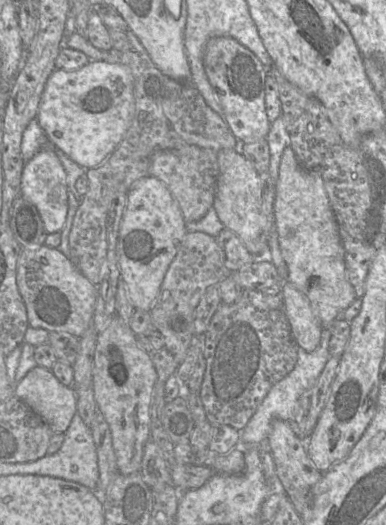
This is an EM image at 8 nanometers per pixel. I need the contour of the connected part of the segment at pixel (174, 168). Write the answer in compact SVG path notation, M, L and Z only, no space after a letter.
M183 145L153 154L149 175L161 180L176 199L186 222L200 220L213 207L219 175L217 152L195 145Z

